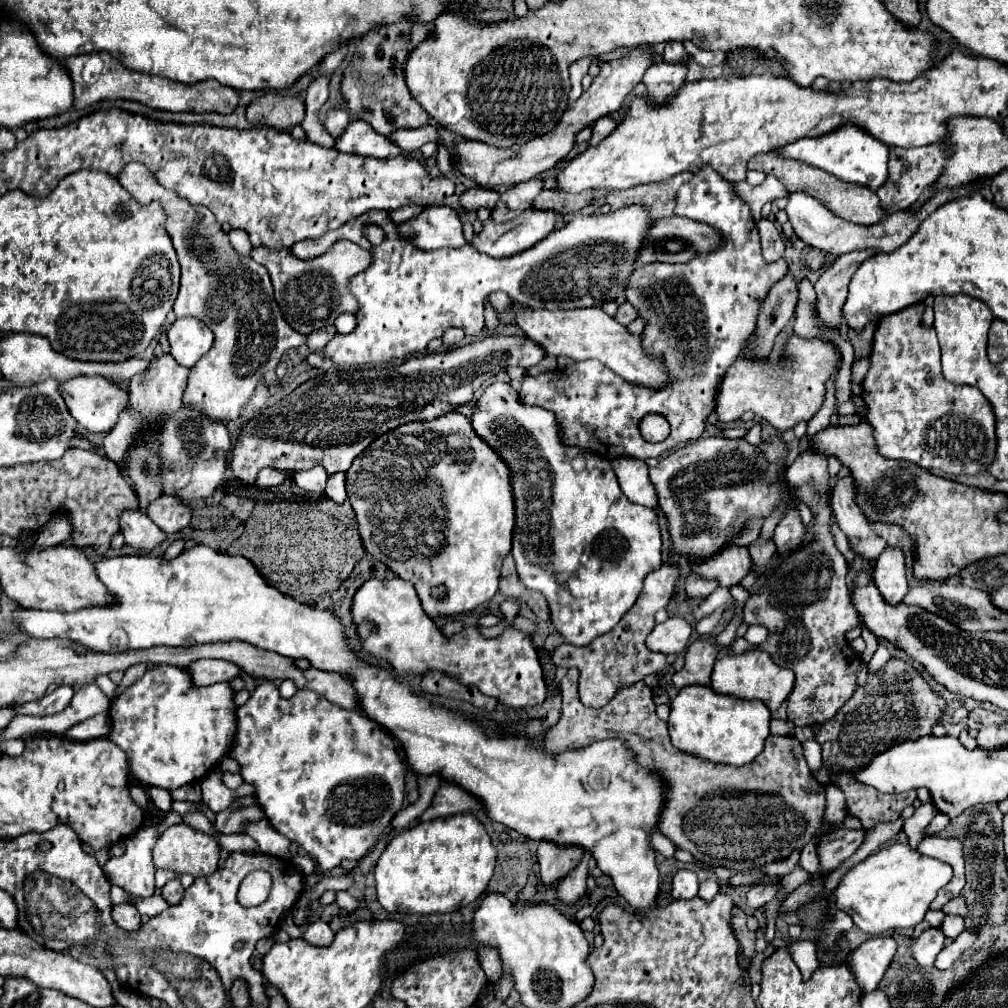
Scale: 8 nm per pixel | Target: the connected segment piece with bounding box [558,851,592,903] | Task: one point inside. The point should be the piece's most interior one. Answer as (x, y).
(573, 886)

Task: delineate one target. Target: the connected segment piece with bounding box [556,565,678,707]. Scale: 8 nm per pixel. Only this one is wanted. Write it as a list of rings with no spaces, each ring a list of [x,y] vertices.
[[[660,567],[644,579],[642,593],[634,607],[618,621],[618,625],[606,635],[594,639],[584,647],[562,643],[556,647],[556,667],[574,667],[580,671],[580,701],[586,707],[604,707],[616,693],[620,685],[632,685],[644,679],[650,673],[662,671],[666,667],[666,655],[648,649],[646,637],[652,633],[656,621],[654,615],[660,609],[666,609],[674,585],[678,581],[678,571],[674,567]]]

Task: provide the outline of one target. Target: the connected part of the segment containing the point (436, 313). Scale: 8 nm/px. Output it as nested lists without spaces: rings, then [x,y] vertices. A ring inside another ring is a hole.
[[[628,205],[616,211],[610,211],[606,215],[582,215],[574,217],[564,223],[564,227],[556,229],[550,237],[534,245],[532,249],[526,249],[524,253],[516,257],[504,257],[504,259],[492,259],[484,253],[478,253],[472,245],[464,249],[436,249],[436,251],[424,251],[416,249],[412,241],[406,237],[400,237],[396,229],[400,225],[390,219],[386,211],[372,211],[364,213],[364,217],[356,217],[354,221],[344,223],[340,229],[326,233],[320,239],[304,239],[290,247],[292,255],[296,259],[312,259],[324,255],[336,241],[348,239],[372,253],[372,265],[352,281],[348,281],[348,289],[352,289],[352,295],[356,297],[360,305],[360,313],[356,313],[356,329],[348,335],[336,333],[328,345],[322,349],[324,357],[332,361],[338,369],[356,369],[356,367],[382,367],[388,363],[398,363],[408,357],[420,355],[426,351],[426,345],[432,339],[438,339],[444,335],[444,331],[458,327],[464,329],[466,335],[478,335],[484,329],[484,297],[494,291],[514,293],[514,297],[520,297],[520,305],[528,309],[578,309],[578,307],[594,307],[604,305],[608,301],[616,301],[626,285],[630,275],[634,273],[636,253],[644,247],[644,233],[652,227],[652,215],[650,209],[644,205]],[[364,223],[378,223],[384,227],[384,241],[380,245],[372,245],[362,237],[362,225]]]

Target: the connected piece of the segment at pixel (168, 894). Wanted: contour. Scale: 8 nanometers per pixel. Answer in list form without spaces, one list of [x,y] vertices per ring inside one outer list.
[[[178,877],[170,879],[170,881],[162,887],[162,897],[164,897],[170,905],[180,903],[182,893],[184,893],[184,887],[182,887],[182,883],[180,883],[180,879],[178,879]]]

